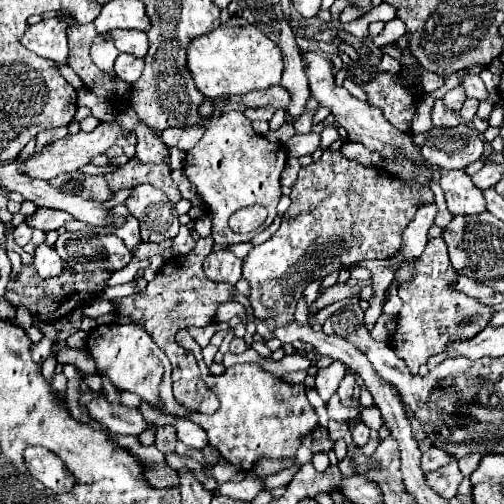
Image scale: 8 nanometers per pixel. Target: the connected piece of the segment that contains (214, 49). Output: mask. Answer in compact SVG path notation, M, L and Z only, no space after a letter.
M233 16L213 32L191 40L187 48L187 66L195 84L207 98L243 96L253 90L265 90L281 84L283 56L279 46L245 18Z

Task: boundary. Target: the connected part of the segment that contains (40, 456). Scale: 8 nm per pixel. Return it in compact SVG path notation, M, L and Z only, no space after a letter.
M27 448L25 450L25 464L33 476L43 486L51 488L53 492L61 494L71 488L71 474L67 466L55 456L53 452L47 452L43 448Z

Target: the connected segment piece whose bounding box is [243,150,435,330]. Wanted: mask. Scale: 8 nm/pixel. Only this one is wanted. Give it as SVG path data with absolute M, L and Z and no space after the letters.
M325 150L313 164L299 170L297 182L291 186L291 206L283 216L279 230L265 242L255 246L243 260L243 276L251 284L251 306L255 316L265 320L267 328L287 326L295 318L297 300L309 282L329 276L331 272L349 270L363 260L385 260L401 246L401 234L413 220L419 202L433 202L433 192L419 184L401 184L379 168L363 167L344 157L339 150Z

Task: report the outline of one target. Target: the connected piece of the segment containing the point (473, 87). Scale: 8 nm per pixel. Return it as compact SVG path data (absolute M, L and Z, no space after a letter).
M467 72L467 74L461 78L461 84L459 84L459 86L467 92L467 96L473 96L473 98L477 98L477 100L491 100L491 102L499 102L499 100L501 100L497 92L493 92L493 94L487 92L483 80L481 80L477 74Z

